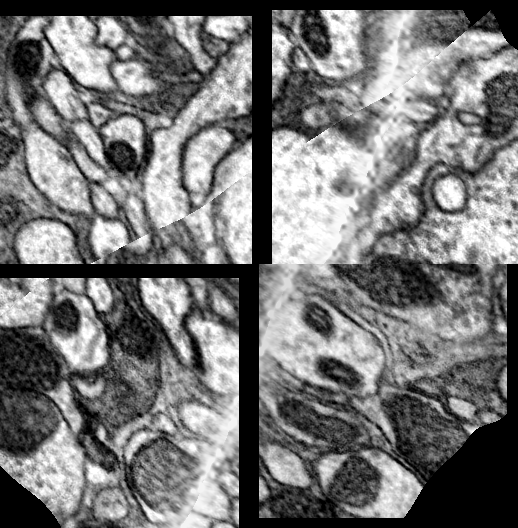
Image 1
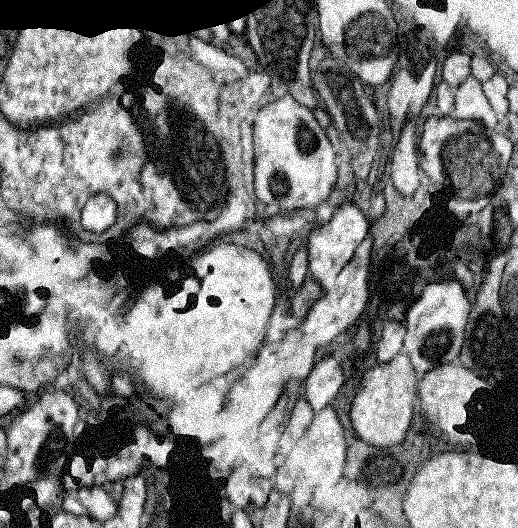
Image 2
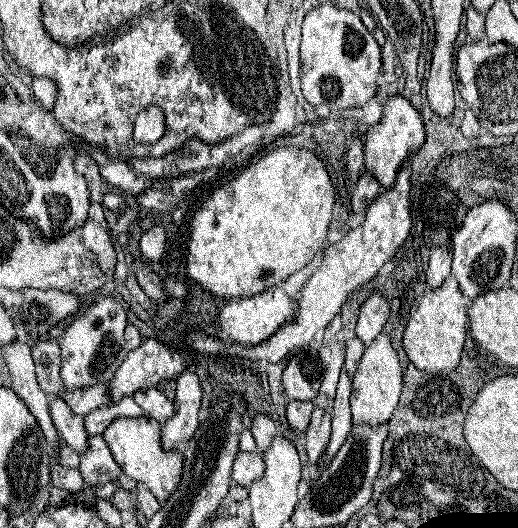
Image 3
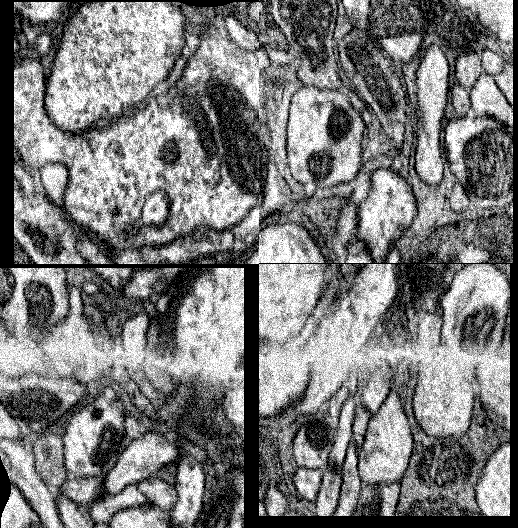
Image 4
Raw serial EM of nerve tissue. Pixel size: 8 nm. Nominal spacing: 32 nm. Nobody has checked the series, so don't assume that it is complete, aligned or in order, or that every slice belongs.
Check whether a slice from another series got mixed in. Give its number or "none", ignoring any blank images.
none

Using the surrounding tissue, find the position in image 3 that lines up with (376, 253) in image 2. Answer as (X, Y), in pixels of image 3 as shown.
(417, 181)

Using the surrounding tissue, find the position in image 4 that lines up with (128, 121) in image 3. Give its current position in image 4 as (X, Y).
(135, 207)

